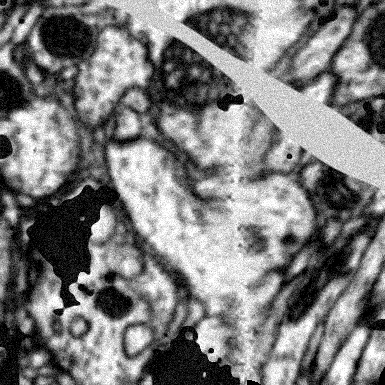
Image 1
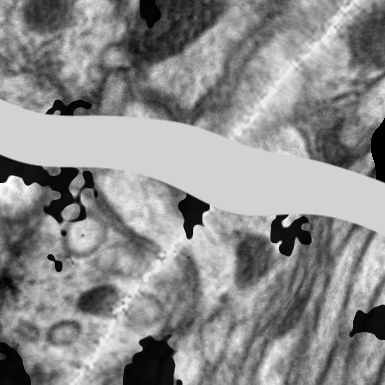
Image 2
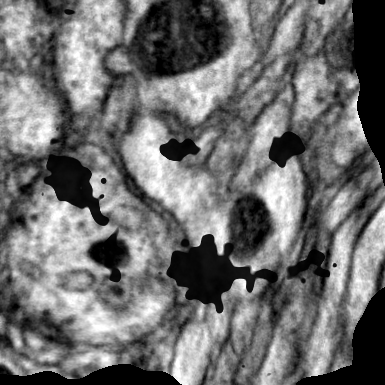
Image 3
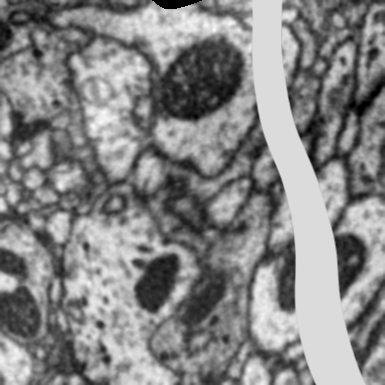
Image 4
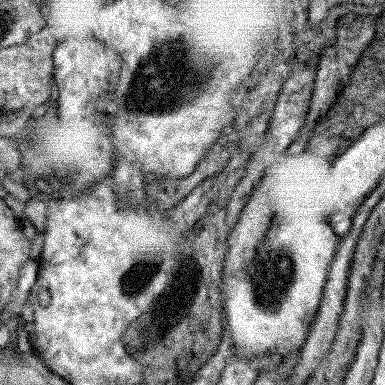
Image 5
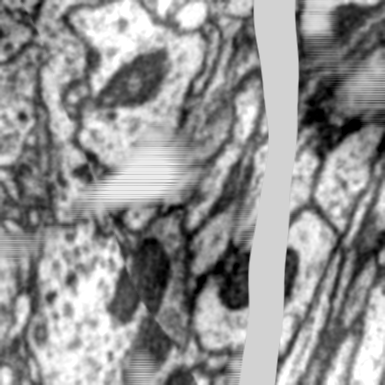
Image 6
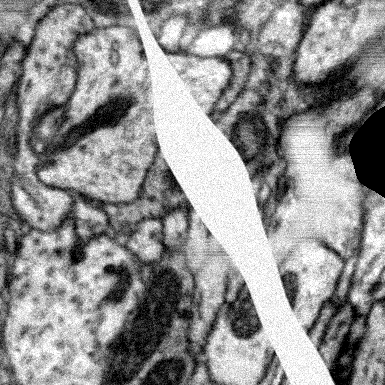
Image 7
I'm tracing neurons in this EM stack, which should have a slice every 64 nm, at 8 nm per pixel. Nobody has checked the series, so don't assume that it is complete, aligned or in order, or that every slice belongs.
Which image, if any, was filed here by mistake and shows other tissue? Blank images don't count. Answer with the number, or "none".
none

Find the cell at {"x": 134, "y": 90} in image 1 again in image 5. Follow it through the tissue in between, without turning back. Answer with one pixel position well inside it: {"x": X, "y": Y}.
{"x": 109, "y": 105}

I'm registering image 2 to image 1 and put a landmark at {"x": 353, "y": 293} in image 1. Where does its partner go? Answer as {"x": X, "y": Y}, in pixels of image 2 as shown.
{"x": 336, "y": 297}

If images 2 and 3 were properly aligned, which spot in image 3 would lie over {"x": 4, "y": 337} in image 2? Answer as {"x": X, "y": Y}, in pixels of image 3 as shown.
{"x": 14, "y": 280}

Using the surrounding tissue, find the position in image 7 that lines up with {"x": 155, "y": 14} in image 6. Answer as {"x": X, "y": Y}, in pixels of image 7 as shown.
{"x": 166, "y": 35}

